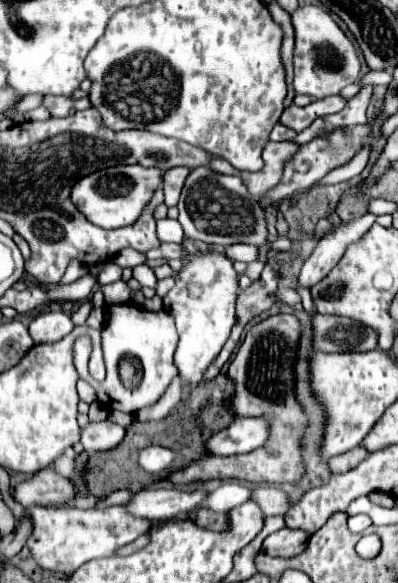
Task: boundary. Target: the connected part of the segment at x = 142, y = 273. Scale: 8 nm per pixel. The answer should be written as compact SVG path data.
M136 265L132 271L132 277L136 279L140 285L144 285L144 287L152 287L152 289L156 287L158 279L150 267L146 267L146 265Z

